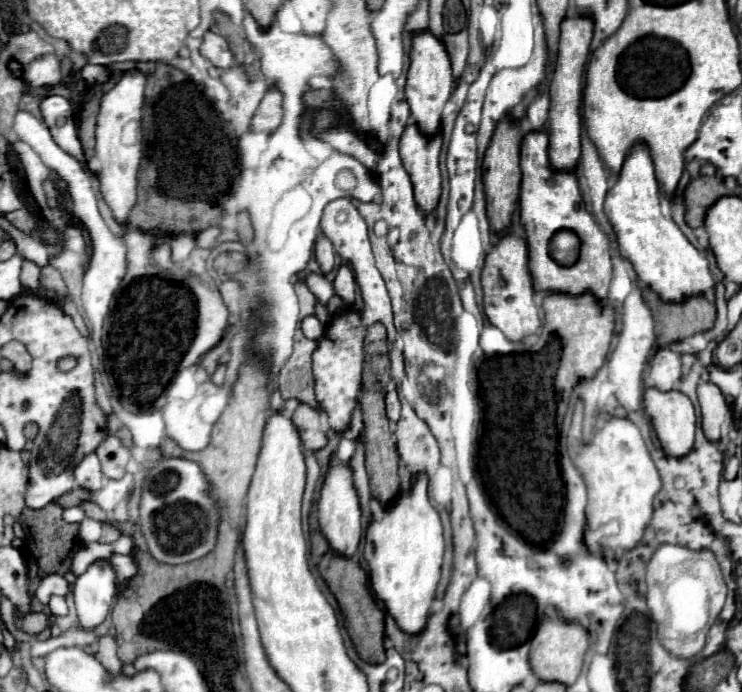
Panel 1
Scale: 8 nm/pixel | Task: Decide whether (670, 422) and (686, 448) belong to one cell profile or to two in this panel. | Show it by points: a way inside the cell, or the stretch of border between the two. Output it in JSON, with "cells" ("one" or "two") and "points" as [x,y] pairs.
{"cells":"one","points":[[675,436]]}

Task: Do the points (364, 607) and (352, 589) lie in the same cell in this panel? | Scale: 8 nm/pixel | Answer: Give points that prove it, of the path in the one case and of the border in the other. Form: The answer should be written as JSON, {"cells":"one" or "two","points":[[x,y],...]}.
{"cells":"one","points":[[359,598]]}

